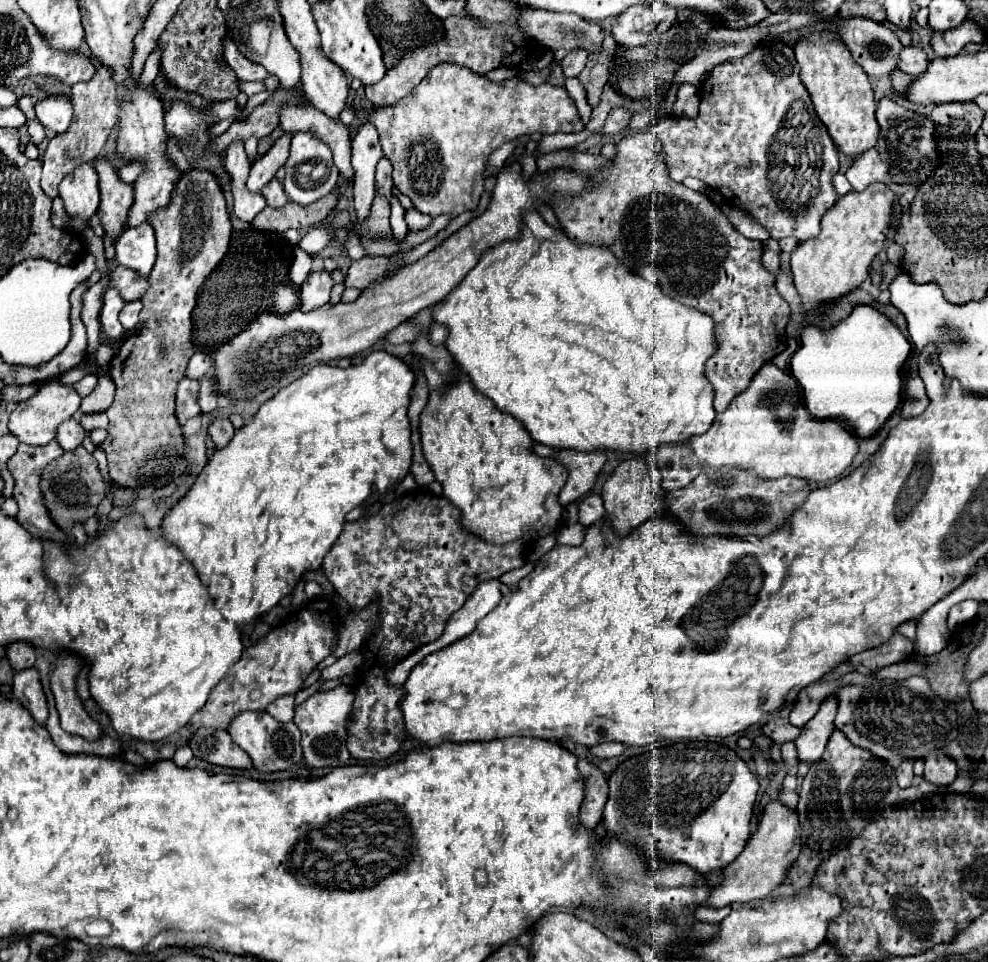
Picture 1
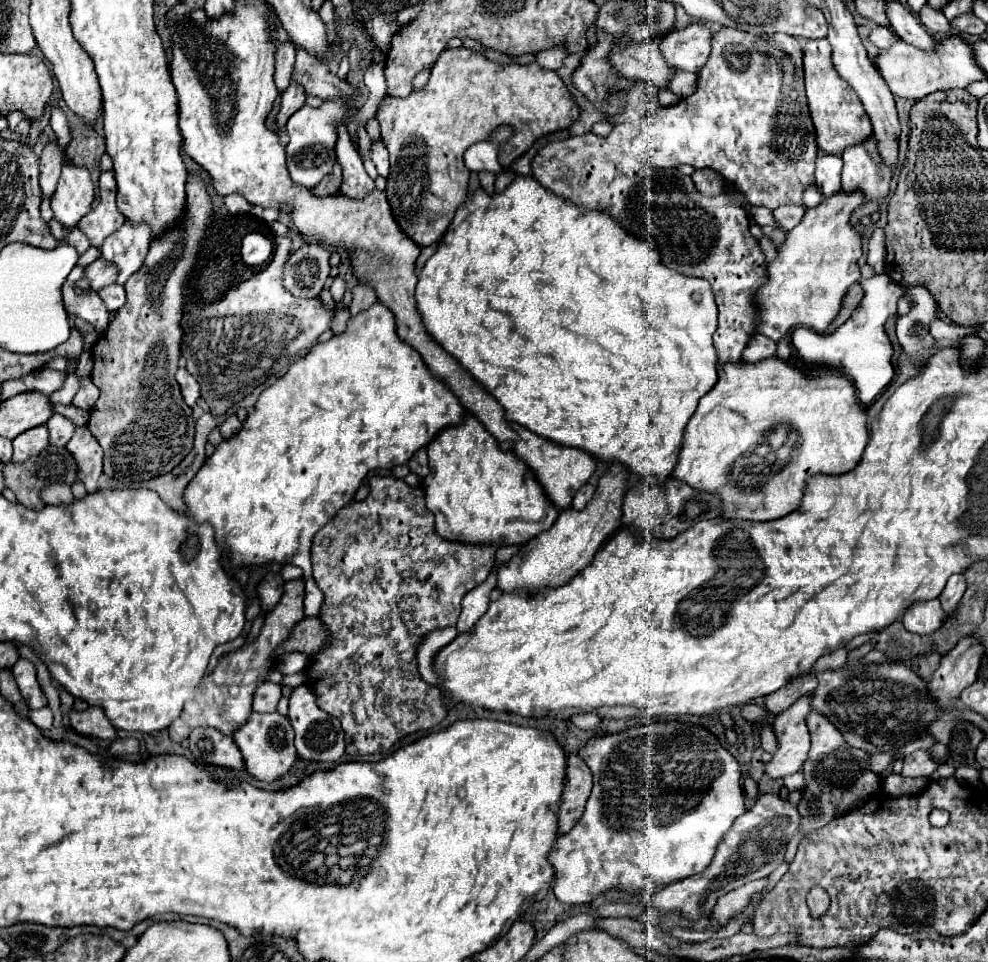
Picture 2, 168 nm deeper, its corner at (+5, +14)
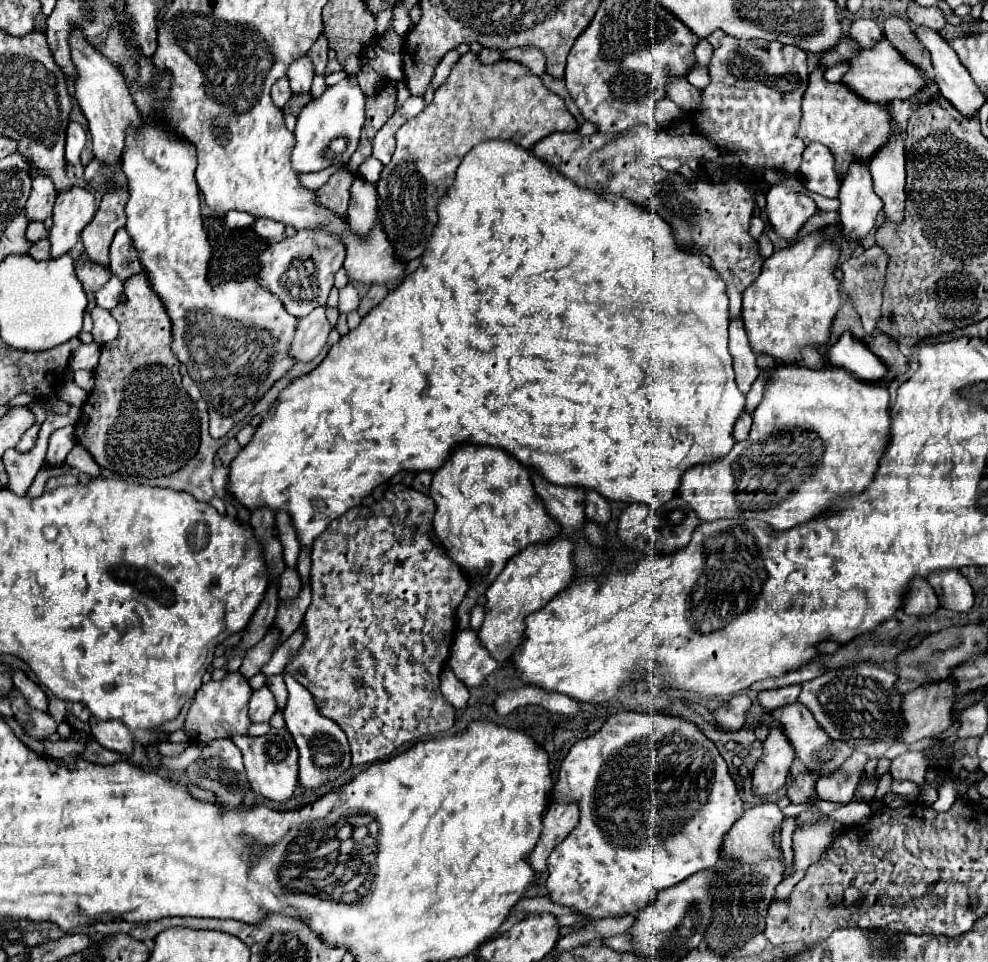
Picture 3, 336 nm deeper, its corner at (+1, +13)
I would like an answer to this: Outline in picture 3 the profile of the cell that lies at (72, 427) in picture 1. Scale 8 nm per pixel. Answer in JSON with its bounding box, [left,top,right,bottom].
[47,425,75,465]

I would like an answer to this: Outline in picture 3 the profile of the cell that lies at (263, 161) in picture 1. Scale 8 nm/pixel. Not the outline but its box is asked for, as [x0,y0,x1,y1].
[287,55,313,93]

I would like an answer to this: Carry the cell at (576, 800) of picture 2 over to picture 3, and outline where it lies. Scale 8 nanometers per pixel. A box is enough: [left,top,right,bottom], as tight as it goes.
[529,803,579,873]

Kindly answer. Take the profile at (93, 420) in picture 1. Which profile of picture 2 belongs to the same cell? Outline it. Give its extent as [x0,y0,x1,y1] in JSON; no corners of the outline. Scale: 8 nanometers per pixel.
[73,382,99,412]

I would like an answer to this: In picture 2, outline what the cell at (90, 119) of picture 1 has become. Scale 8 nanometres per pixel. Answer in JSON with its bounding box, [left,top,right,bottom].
[39,142,67,196]

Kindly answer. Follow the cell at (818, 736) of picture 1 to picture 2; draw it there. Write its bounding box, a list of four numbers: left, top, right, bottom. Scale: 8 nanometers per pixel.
[765,696,813,778]

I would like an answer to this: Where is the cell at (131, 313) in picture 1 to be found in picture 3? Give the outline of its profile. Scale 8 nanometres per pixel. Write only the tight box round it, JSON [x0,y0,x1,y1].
[95,275,123,311]

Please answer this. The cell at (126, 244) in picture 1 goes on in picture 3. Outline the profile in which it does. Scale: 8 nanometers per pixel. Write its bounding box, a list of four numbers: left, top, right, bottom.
[111,229,143,281]

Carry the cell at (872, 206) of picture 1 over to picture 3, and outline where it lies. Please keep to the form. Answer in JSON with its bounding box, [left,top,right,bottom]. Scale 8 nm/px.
[743,231,843,365]

